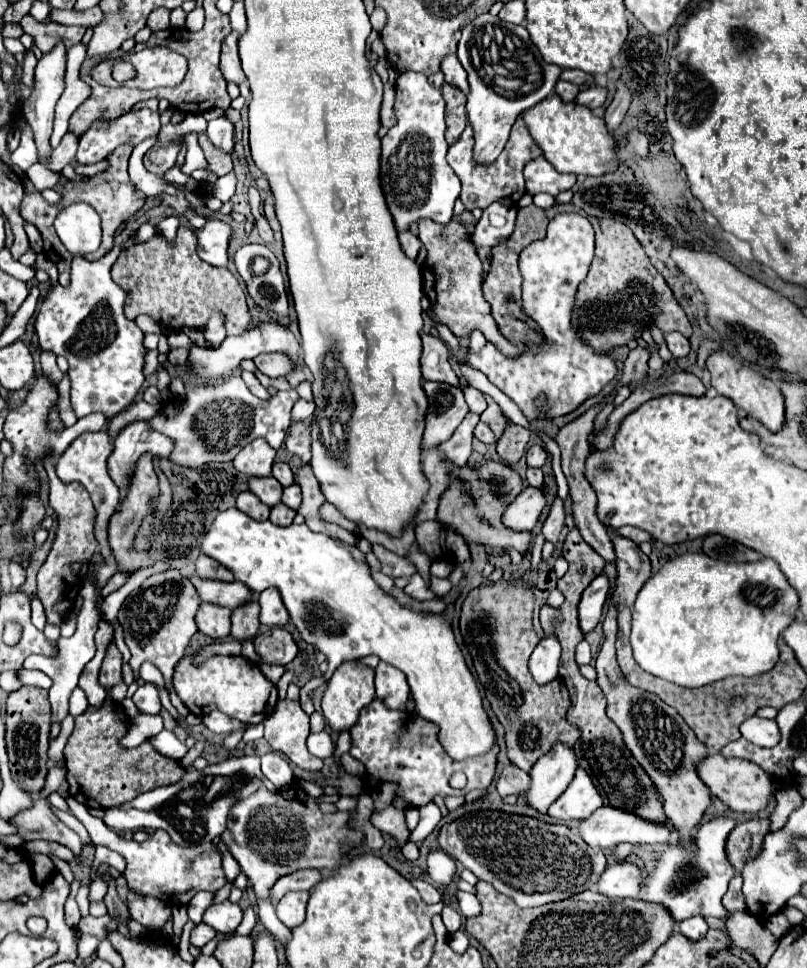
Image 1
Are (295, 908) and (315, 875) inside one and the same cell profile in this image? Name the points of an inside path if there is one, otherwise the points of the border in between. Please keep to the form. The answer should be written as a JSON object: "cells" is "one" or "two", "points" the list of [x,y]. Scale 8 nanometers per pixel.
{"cells":"two","points":[[275,905],[279,903],[279,900],[282,900],[285,897],[285,894],[294,891],[305,891],[310,893]]}

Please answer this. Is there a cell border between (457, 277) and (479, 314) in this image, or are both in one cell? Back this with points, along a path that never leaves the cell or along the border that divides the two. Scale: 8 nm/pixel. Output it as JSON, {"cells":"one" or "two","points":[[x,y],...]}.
{"cells":"one","points":[[477,315]]}

